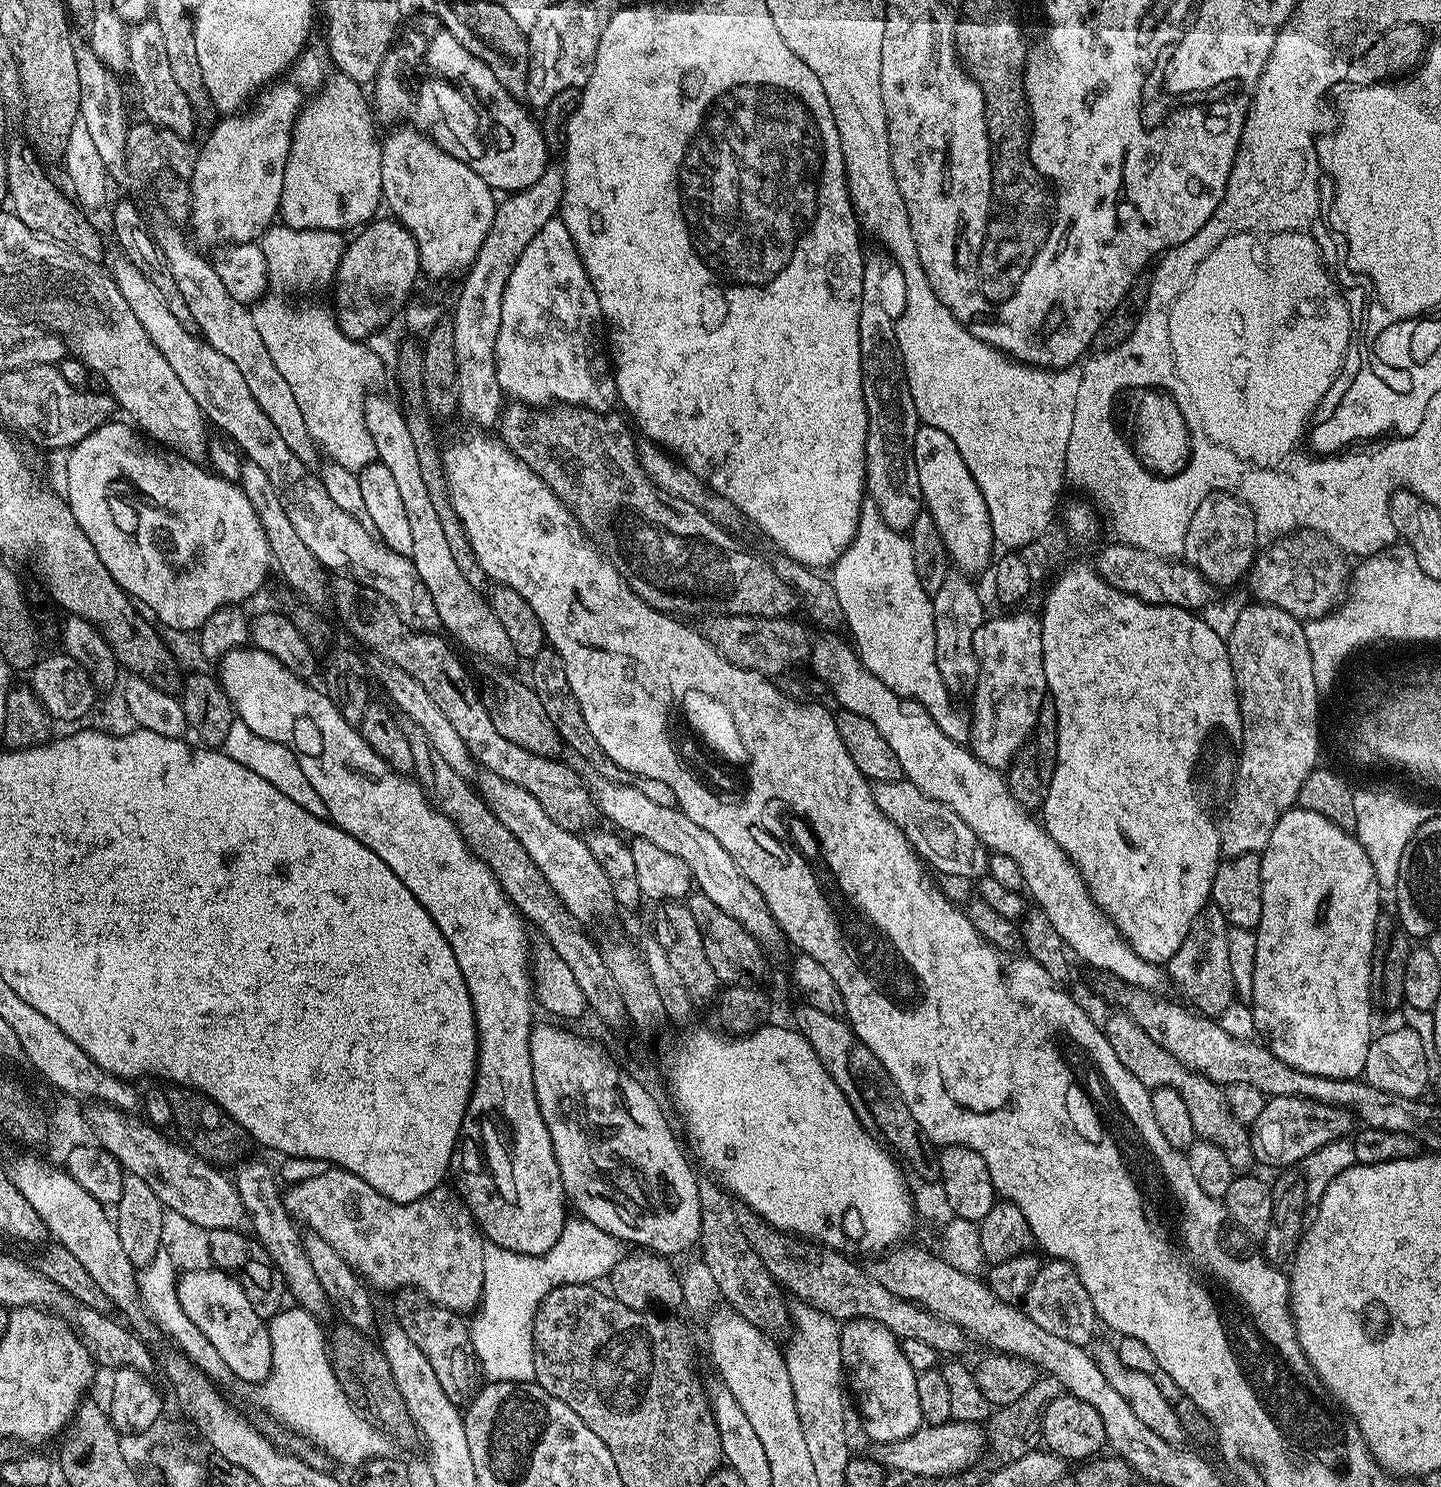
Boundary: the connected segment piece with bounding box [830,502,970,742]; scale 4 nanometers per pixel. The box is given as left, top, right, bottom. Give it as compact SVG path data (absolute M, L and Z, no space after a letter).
M866 502L861 506L858 530L850 546L832 565L830 579L842 604L846 628L852 631L851 639L854 641L854 647L864 668L870 670L874 678L886 682L886 686L890 686L894 694L921 704L930 714L930 718L934 718L942 734L946 734L951 740L967 741L970 736L969 721L965 717L963 720L952 709L953 697L948 695L946 686L942 682L942 674L938 674L936 639L934 638L934 606L931 596L926 590L922 590L922 582L918 582L918 570L914 570L914 550L910 550L907 535L895 532L884 521L875 504Z

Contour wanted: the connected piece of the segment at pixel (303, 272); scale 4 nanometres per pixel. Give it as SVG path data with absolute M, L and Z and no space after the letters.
M278 222L269 225L260 238L260 245L266 257L271 285L276 288L288 282L330 284L347 248L347 239L341 231L303 231Z

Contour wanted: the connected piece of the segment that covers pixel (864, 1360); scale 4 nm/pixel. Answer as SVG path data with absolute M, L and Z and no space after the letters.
M857 1317L840 1324L840 1357L846 1369L846 1380L856 1391L856 1404L864 1415L864 1432L877 1443L904 1440L922 1427L922 1410L918 1410L916 1397L916 1372L908 1372L908 1356L903 1352L901 1341L882 1322Z

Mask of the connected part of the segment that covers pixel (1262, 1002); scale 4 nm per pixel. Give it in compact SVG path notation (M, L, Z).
M1294 806L1282 818L1278 818L1278 826L1274 826L1274 834L1270 834L1270 842L1266 842L1260 856L1262 870L1262 918L1254 929L1256 933L1256 953L1254 954L1254 978L1250 1007L1254 1014L1256 1031L1266 1041L1267 1047L1282 1062L1292 1068L1302 1070L1311 1076L1325 1076L1335 1080L1354 1080L1363 1077L1366 1066L1368 1047L1372 1045L1372 999L1374 993L1370 986L1371 951L1374 950L1375 920L1382 911L1380 896L1382 889L1378 886L1378 878L1374 878L1374 866L1370 866L1370 858L1366 858L1366 850L1356 841L1355 835L1343 832L1334 822L1322 818L1322 814L1314 814L1310 810Z

